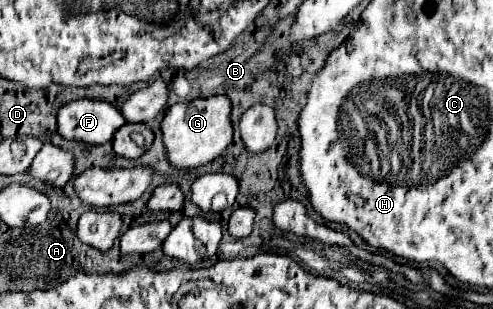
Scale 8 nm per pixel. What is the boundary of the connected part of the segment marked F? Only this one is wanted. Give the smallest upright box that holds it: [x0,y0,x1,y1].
[57,99,125,145]

